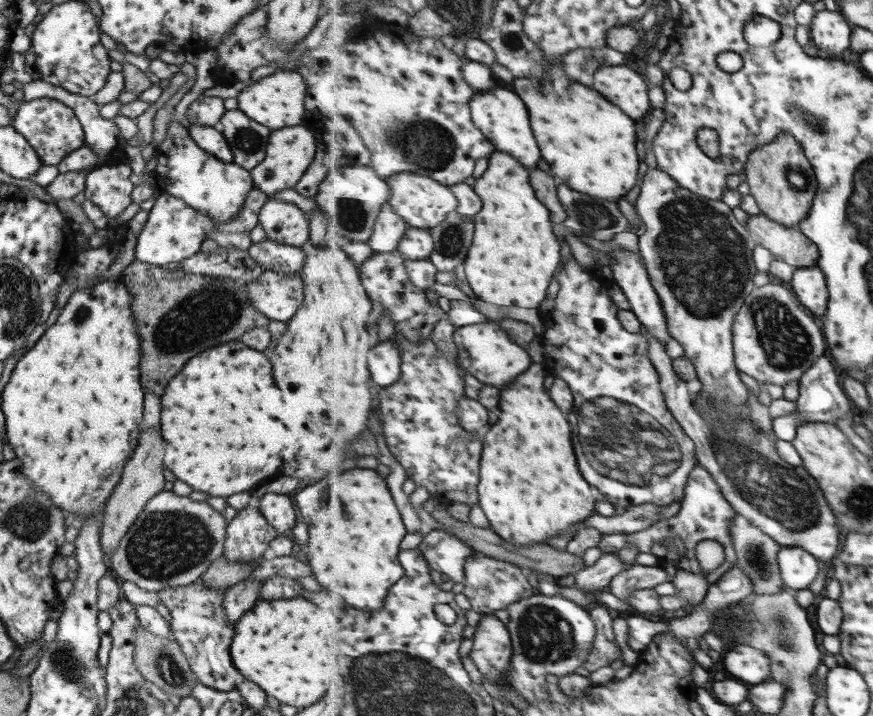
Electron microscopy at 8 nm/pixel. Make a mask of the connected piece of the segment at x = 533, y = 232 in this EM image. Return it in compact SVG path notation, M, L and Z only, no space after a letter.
M496 150L488 160L488 168L475 182L474 190L485 206L475 218L475 242L462 273L481 300L499 306L515 304L537 309L564 260L549 210L537 200L527 168L508 153Z

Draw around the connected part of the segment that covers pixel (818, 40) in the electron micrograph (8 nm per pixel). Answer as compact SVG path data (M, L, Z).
M838 10L819 11L809 28L811 42L819 47L819 54L823 58L829 59L829 56L841 54L852 44L851 24Z

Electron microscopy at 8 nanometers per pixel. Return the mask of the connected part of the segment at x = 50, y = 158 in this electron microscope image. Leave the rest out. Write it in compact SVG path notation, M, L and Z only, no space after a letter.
M52 98L23 99L10 125L19 133L35 151L42 165L56 166L67 154L84 146L84 132L73 110Z

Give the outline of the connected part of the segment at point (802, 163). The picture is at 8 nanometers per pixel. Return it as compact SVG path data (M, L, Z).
M783 133L767 146L753 151L744 173L761 214L787 227L798 227L808 218L818 192L815 169L809 162L799 139Z

